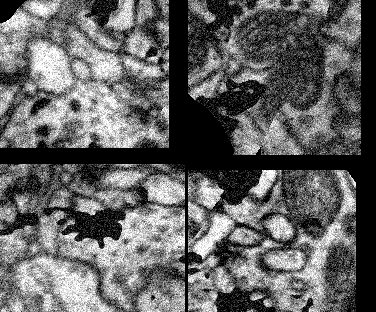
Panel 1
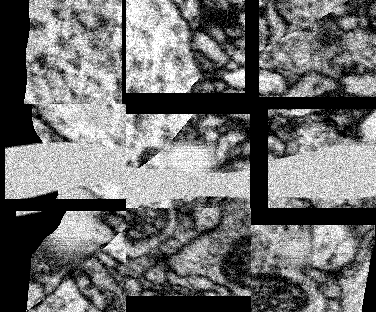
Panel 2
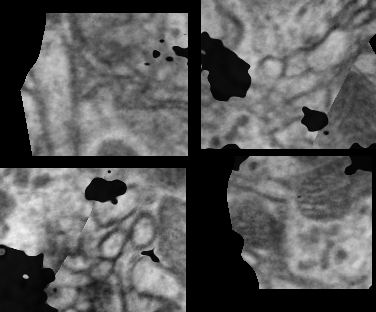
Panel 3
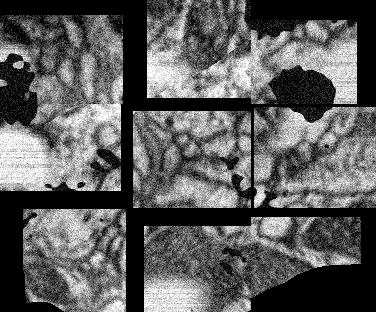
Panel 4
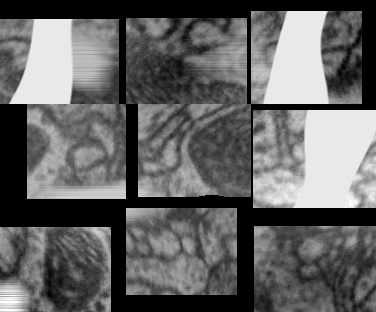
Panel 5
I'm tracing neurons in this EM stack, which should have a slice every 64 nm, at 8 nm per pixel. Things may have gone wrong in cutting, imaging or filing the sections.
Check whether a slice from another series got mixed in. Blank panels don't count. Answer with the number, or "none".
2

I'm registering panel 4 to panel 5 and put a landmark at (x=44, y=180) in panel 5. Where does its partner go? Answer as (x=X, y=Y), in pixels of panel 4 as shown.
(x=65, y=170)

